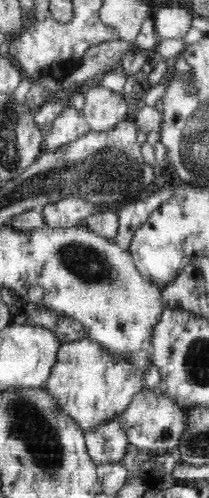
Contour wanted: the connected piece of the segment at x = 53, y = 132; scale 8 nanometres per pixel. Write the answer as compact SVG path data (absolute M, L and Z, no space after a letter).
M65 107L61 114L53 120L52 126L43 132L44 151L55 152L61 146L85 136L89 130L87 119L82 111L75 107Z

